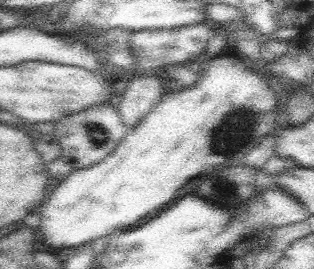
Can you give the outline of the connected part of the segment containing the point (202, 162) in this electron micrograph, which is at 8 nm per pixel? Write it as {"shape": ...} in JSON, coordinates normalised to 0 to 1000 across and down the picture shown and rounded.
{"shape":[[[688,208],[678,216],[666,249],[653,253],[634,283],[634,294],[599,327],[576,327],[570,338],[548,338],[525,346],[513,364],[513,375],[427,472],[411,483],[411,494],[392,513],[392,524],[379,528],[379,539],[360,558],[354,576],[328,591],[328,599],[309,606],[274,628],[232,632],[197,680],[178,695],[131,762],[127,796],[127,840],[111,859],[111,896],[121,922],[156,926],[175,941],[191,941],[210,929],[217,918],[245,922],[264,903],[283,896],[306,896],[328,885],[328,874],[347,874],[373,851],[404,851],[411,836],[436,829],[443,814],[455,814],[462,799],[513,777],[519,762],[532,762],[538,747],[551,747],[564,732],[564,710],[615,658],[640,651],[640,643],[659,643],[659,636],[697,636],[710,613],[717,621],[736,617],[736,599],[774,599],[774,584],[787,580],[809,546],[828,539],[828,524],[854,498],[876,487],[879,457],[892,439],[889,428],[889,375],[876,353],[869,327],[857,320],[847,297],[847,271],[825,253],[825,242],[806,242],[774,216],[755,216],[742,208]]]}

